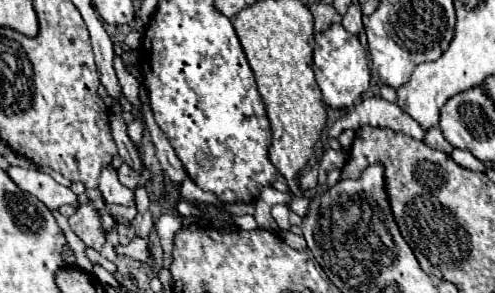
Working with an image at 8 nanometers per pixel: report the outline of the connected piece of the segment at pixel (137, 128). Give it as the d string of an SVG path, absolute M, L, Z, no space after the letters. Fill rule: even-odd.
M135 117L133 123L127 125L127 133L133 141L141 141L143 139L143 119L141 117Z

